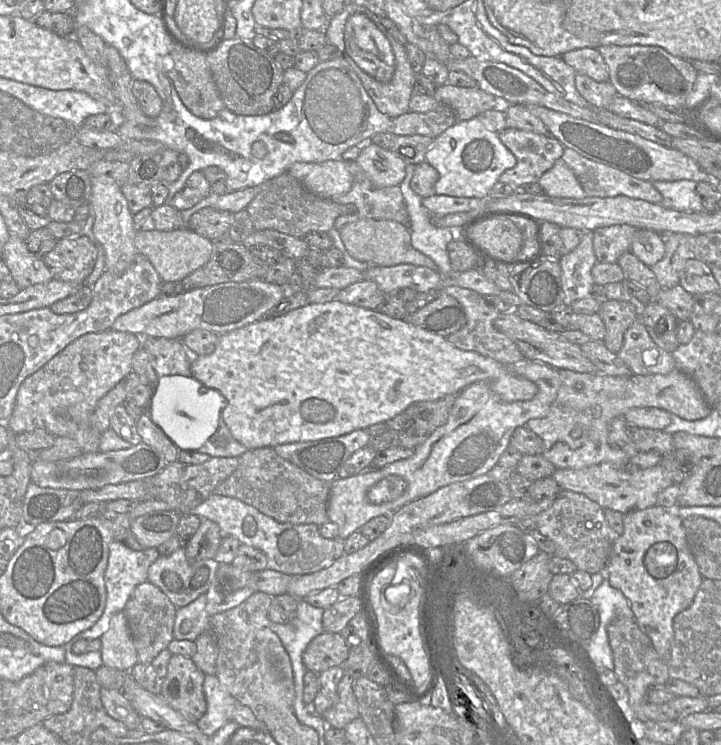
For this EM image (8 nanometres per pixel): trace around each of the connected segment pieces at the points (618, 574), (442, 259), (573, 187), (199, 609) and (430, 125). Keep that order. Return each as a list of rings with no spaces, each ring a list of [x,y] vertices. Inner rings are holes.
[[[655,505],[625,514],[624,531],[614,540],[604,569],[604,579],[608,579],[609,584],[627,598],[639,629],[650,638],[654,649],[665,662],[670,660],[674,617],[692,604],[704,579],[687,543],[682,519],[674,510]]]
[[[406,164],[405,178],[399,185],[409,214],[409,232],[411,236],[411,244],[414,249],[428,256],[435,262],[437,268],[436,270],[446,279],[446,281],[452,281],[454,273],[447,252],[447,245],[455,239],[456,230],[451,228],[436,227],[431,223],[431,213],[422,204],[423,197],[417,195],[410,187],[410,181],[415,167],[416,165]]]
[[[559,158],[538,180],[543,193],[558,198],[584,198],[582,186],[567,164]]]
[[[204,593],[188,605],[177,608],[173,632],[174,639],[195,642],[202,633],[209,629],[209,615],[206,611],[206,605],[207,596]],[[188,619],[194,621],[193,627],[189,632],[183,633],[181,624]]]
[[[437,104],[426,113],[408,111],[393,119],[391,133],[396,136],[422,135],[436,139],[458,122],[454,110],[447,104]]]

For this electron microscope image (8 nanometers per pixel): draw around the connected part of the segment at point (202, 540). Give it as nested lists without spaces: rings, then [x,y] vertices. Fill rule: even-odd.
[[[207,518],[200,519],[198,530],[185,545],[186,556],[190,561],[213,559],[224,536],[217,523]]]

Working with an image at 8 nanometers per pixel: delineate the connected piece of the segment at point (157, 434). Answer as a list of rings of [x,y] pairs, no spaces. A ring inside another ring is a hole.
[[[143,413],[136,422],[136,427],[142,442],[157,449],[167,463],[176,462],[180,449],[178,446],[157,426],[148,413]]]

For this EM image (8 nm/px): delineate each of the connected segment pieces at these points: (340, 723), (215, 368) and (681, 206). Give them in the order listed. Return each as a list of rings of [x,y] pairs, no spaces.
[[[345,673],[337,688],[337,699],[332,707],[325,711],[322,718],[327,726],[344,729],[358,718],[358,702],[353,692],[355,676]]]
[[[336,299],[325,303],[308,303],[285,315],[264,317],[252,324],[220,335],[219,344],[213,353],[205,356],[192,356],[191,373],[203,386],[216,389],[225,397],[226,406],[222,410],[221,417],[232,436],[247,449],[274,448],[277,445],[287,443],[319,441],[341,436],[354,430],[367,429],[371,425],[386,422],[393,418],[414,402],[434,401],[449,394],[459,394],[462,390],[478,381],[487,382],[493,392],[508,403],[531,400],[538,393],[538,387],[534,382],[514,374],[507,365],[482,356],[477,352],[461,350],[446,338],[415,326],[406,321],[406,319],[394,319],[377,310],[345,304]]]
[[[692,180],[654,181],[652,185],[661,193],[664,208],[685,213],[705,212],[701,197],[696,191],[697,182]]]

